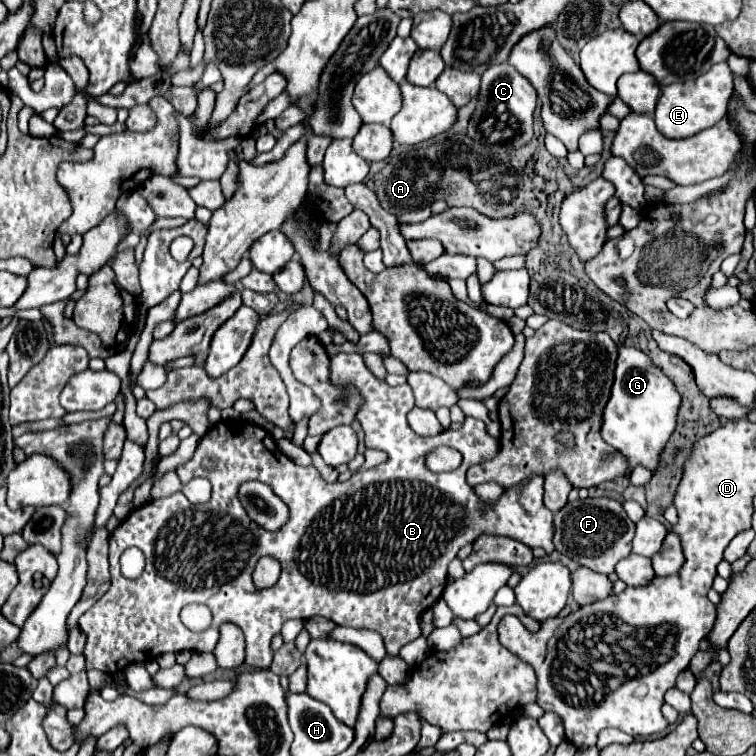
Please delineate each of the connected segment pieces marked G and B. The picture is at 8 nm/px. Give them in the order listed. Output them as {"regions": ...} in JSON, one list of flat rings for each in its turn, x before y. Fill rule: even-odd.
{"regions":[[[619,350,615,382,609,402,603,408,601,436,607,444,617,448,617,452,627,458,629,472,635,466,645,466,651,472,659,468,659,456,663,454,667,440,675,432,679,404,681,398,675,384,641,350]],[[337,354,335,358,331,358,331,382,337,384,337,386,343,386,343,384,355,384,355,388,361,392,361,396,365,398,365,404,361,406,359,410,359,416,357,420,361,422,363,426,363,432,365,432,365,444,369,448,375,448,375,450,383,450,387,454,387,460,371,470,365,470,365,472,357,472,353,474,347,482,335,482,335,484,329,484,325,482,319,472,313,468,313,466,297,466,293,460,289,460,277,446,275,446,275,440,271,438,271,434,255,424,249,424,249,422,243,422,243,420,227,420,227,422,219,422,215,426,211,426,211,430,203,436,203,440,199,442,193,458,179,468,179,476,181,476,181,482,187,484,189,480,201,476,201,478,207,478,213,486,213,494,211,494,211,500,207,504,191,504,181,492,175,492,167,498,159,498,159,500,149,500,147,504,135,508,117,528,115,532,111,534,111,540,109,540,109,572,111,572,111,588,79,618,79,626,81,630,85,630,87,634,87,646,85,646,85,660,87,660,87,668,97,668,101,672,107,672,107,674,115,674,117,670,121,672,123,668,127,668,129,664,133,662,145,662,147,658,157,658,165,652,179,652,179,650,193,650,193,652,213,652,215,644,217,644,217,638,219,638,219,628,221,624,235,624,243,630,245,634,245,642,247,642,247,656,245,656,245,662,251,664,251,666,259,666,259,668,265,668,269,666,273,660,273,651,271,649,271,638,281,632,281,626,283,622,291,620,291,618,297,618,297,620,307,620,311,616,323,616,339,626,353,626,353,628,369,628,369,630,375,630,383,636,383,642,385,642,385,648,387,648,387,642,391,646,403,646,403,602,437,602,443,594,443,588,447,584,447,566,449,562,457,556,457,552,467,546,467,544,473,544,479,536,483,534,493,534,493,536,507,536,507,538,513,538,513,540,519,540,523,544,527,544,529,548,543,548,547,554,551,554,555,548,553,548,553,514,551,510,545,508,543,504,543,476,531,476,527,478,521,488,507,488,501,498,489,506,485,506,479,496,475,494,475,490,467,484,467,478,465,478,465,472,473,466,473,464,481,464,481,462,487,462,495,456,495,438,487,432,487,426,481,422,481,420,475,420,475,418,467,418,463,422,463,426,459,430,445,430,441,432,439,436,429,436,429,438,421,438,417,436,409,424,407,424,407,412,414,408,415,398,411,388,409,386,397,386,397,388,391,388,385,380,379,380,375,378,369,368,365,366,363,358,359,354],[437,446,449,446,449,448,455,448,463,460,461,460,461,466,453,472,441,472,441,474,435,474,431,472,427,466,425,466,425,456,435,450],[245,480,259,480,263,484,269,484,273,488,275,494,279,494,281,500,285,500,287,508,289,508,289,520,287,524,283,526,283,530,277,530,277,532,267,532,263,530,259,524,253,524,247,516,247,512,243,510,239,498,237,498,237,490,239,490,239,484,245,482],[127,548,139,548,143,554,145,554,145,570,139,578,135,580,129,580,125,576,119,574,119,558,121,554,127,550],[263,556,273,556,275,560,281,562,281,578,275,586,271,588,265,588,265,590,259,590,255,588,253,580,251,580,251,574,255,570,255,564,259,558],[191,602,199,602,199,604,205,604,211,608,213,612,213,624,211,628,207,628,205,632,191,632,189,628,185,628,185,624,181,622,179,618,179,612,181,608,185,608,187,604]]]}

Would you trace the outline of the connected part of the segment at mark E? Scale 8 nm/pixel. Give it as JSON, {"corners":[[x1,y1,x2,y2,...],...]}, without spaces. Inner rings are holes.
{"corners":[[727,62,715,64,707,74,695,80,665,86,659,96,659,104,655,108,655,124,659,132,667,138,689,138,705,128,715,126,727,116,727,104,731,94,733,94,733,78]]}

